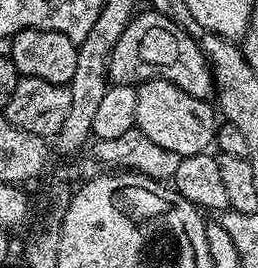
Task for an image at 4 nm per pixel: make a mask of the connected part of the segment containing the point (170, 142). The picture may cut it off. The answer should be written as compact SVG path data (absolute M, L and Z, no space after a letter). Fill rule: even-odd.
M152 76L137 88L135 128L149 135L153 143L165 147L165 151L173 151L180 158L206 153L212 148L217 128L215 117L217 119L217 113L211 101L185 95L181 87L169 83L164 77Z

